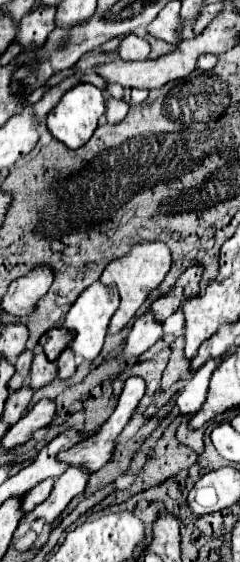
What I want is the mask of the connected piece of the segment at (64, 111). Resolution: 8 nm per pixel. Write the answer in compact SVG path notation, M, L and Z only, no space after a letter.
M79 83L51 109L47 115L47 127L61 143L71 149L79 149L91 139L103 113L103 91L91 83Z

